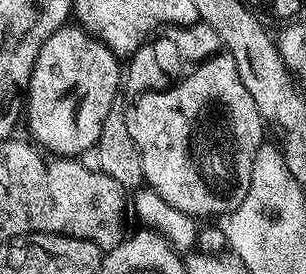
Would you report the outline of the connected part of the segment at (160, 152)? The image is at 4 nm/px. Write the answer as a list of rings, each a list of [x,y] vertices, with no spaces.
[[[201,21],[188,27],[165,28],[156,38],[144,43],[141,49],[134,56],[131,56],[129,63],[130,67],[126,69],[124,75],[124,91],[126,87],[127,95],[127,97],[125,96],[125,117],[127,118],[128,130],[132,132],[132,141],[136,141],[140,161],[144,165],[145,186],[149,190],[155,191],[165,203],[180,209],[180,213],[185,215],[186,199],[214,199],[214,195],[210,195],[210,187],[206,187],[206,175],[210,175],[210,181],[216,181],[216,175],[220,175],[218,171],[230,171],[232,169],[231,163],[234,170],[239,174],[242,187],[250,187],[254,162],[259,149],[264,146],[264,139],[262,139],[264,120],[261,113],[256,109],[256,101],[252,101],[252,93],[248,93],[248,89],[244,89],[244,85],[240,81],[240,73],[236,73],[236,61],[232,61],[232,53],[226,51],[220,37],[216,37],[214,30]]]

